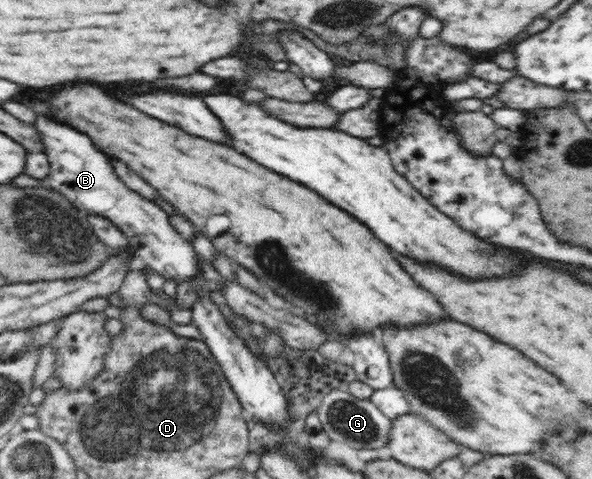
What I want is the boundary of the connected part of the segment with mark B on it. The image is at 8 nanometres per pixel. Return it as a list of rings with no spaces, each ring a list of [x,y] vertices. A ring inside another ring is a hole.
[[[37,114],[37,120],[33,122],[34,127],[43,135],[45,142],[44,152],[47,154],[50,161],[50,171],[47,176],[46,185],[53,191],[59,191],[63,196],[67,197],[76,209],[87,211],[89,215],[99,215],[107,218],[115,226],[121,229],[121,232],[127,237],[128,243],[133,250],[133,254],[141,256],[147,264],[147,267],[152,268],[165,278],[165,281],[175,281],[177,285],[189,283],[193,278],[197,278],[199,271],[199,257],[193,245],[186,238],[177,232],[177,229],[168,222],[168,215],[155,204],[141,196],[138,192],[131,190],[117,176],[115,169],[111,165],[109,156],[101,152],[87,134],[71,128],[71,126],[59,126],[57,120],[53,120],[47,114]]]

